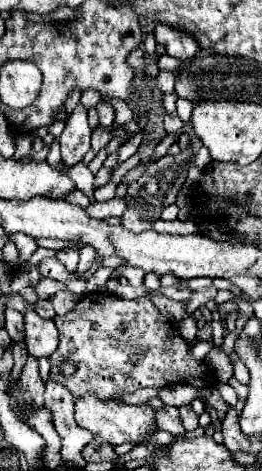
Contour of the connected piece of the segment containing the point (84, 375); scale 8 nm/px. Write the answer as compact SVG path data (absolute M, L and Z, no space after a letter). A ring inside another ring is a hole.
M92 292L84 295L70 313L54 317L54 321L60 331L60 345L50 355L50 377L68 387L76 399L88 393L112 399L118 393L132 393L144 387L160 389L170 383L204 389L212 386L208 384L211 378L213 385L217 382L205 361L192 357L192 343L172 331L172 323L160 315L150 297L120 299L108 292ZM62 361L76 365L74 375L64 377L60 373Z

